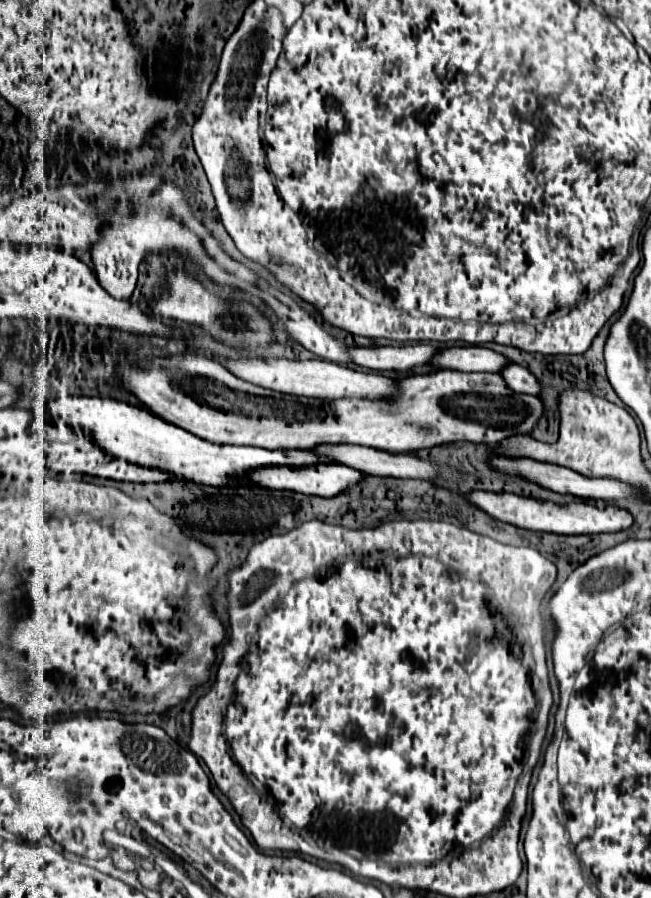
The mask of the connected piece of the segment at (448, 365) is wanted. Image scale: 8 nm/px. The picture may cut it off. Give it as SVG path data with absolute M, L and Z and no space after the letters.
M465 346L465 348L447 348L431 362L435 368L443 370L461 370L461 372L501 372L507 362L503 354L483 348L483 346Z

